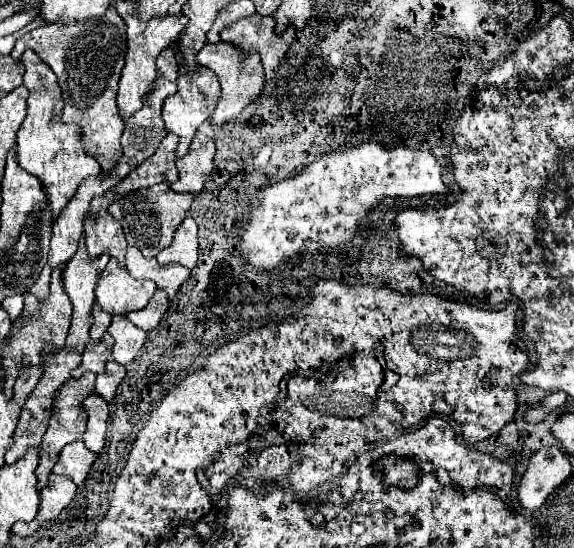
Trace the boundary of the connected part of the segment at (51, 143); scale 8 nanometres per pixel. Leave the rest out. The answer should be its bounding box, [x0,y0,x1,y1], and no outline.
[17,50,101,220]

